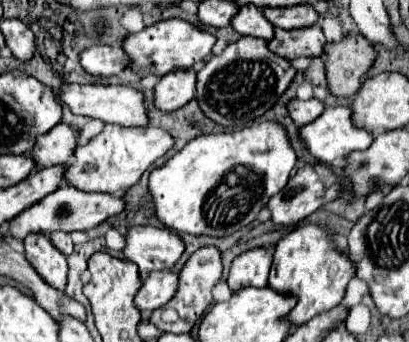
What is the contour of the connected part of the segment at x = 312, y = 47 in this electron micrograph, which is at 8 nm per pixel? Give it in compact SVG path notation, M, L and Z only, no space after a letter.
M319 24L299 30L275 28L273 40L267 42L267 48L285 60L293 60L299 56L307 56L307 58L321 56L323 46L325 46L325 36Z

